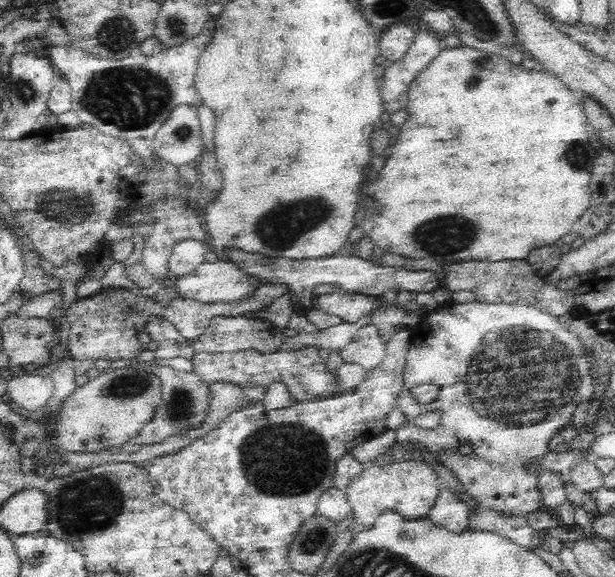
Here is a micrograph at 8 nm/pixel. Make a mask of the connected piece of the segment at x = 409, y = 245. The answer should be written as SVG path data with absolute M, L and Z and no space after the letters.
M461 46L454 49L443 47L437 57L429 62L429 65L425 65L417 73L417 77L409 83L408 93L409 119L403 123L401 133L397 135L393 147L389 147L389 157L385 165L377 171L377 177L367 187L366 191L369 193L363 193L365 219L361 220L360 225L375 247L399 258L410 259L410 261L413 259L436 261L441 268L453 263L461 263L461 261L473 261L473 259L479 259L479 261L525 260L530 251L533 251L533 247L557 243L563 235L567 235L575 227L575 223L581 219L581 215L584 214L591 201L590 180L596 156L596 144L588 137L591 129L586 125L586 118L581 108L581 101L579 101L579 92L539 67L528 71L523 66L514 65L499 55Z

